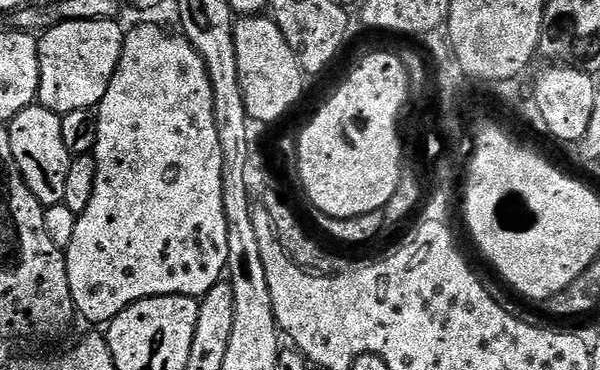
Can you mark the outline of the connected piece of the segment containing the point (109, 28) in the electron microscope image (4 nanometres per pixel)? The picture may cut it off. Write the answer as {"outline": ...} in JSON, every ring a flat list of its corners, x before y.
{"outline":[[74,20,57,21,52,27,49,25,38,38,41,70,39,105,61,116,99,106,120,63,126,33,120,24,116,20]]}

